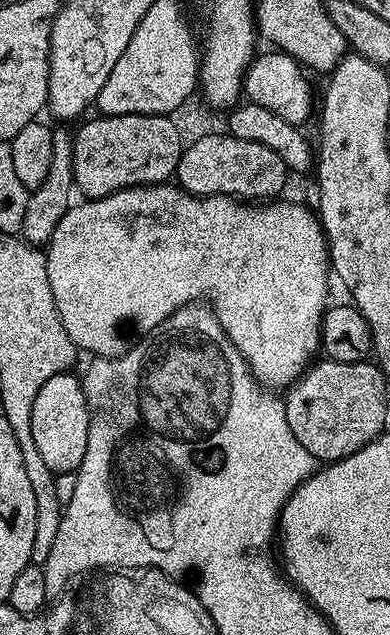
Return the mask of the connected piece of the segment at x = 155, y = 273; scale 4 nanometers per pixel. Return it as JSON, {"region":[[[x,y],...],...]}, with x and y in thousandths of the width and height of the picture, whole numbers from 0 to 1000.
{"region":[[[421,288],[415,291],[344,291],[328,298],[300,301],[290,307],[269,307],[267,310],[249,310],[241,313],[213,313],[200,320],[185,321],[169,339],[156,345],[146,354],[136,370],[115,386],[115,397],[121,402],[121,425],[126,427],[126,452],[136,452],[136,471],[146,477],[146,490],[156,509],[167,515],[167,521],[177,528],[177,534],[192,542],[195,551],[223,554],[223,559],[241,559],[246,562],[305,562],[313,556],[323,556],[338,543],[346,542],[359,528],[374,528],[397,518],[415,506],[428,504],[444,496],[444,490],[454,490],[477,480],[495,480],[503,477],[528,477],[546,488],[551,499],[562,506],[562,513],[577,521],[577,528],[587,528],[587,534],[608,546],[608,553],[633,569],[633,575],[644,580],[644,589],[651,591],[656,600],[667,608],[682,609],[695,616],[715,616],[705,613],[733,614],[738,609],[756,605],[779,587],[787,586],[792,576],[810,567],[813,557],[821,554],[823,545],[818,540],[818,529],[823,528],[823,509],[828,507],[828,490],[844,479],[838,469],[838,430],[844,436],[844,400],[838,395],[838,372],[828,367],[828,356],[818,353],[815,340],[805,334],[797,335],[777,323],[764,323],[756,317],[726,317],[728,313],[695,313],[682,320],[636,320],[621,313],[597,310],[500,310],[490,304],[477,304],[462,298],[456,290]]]}

